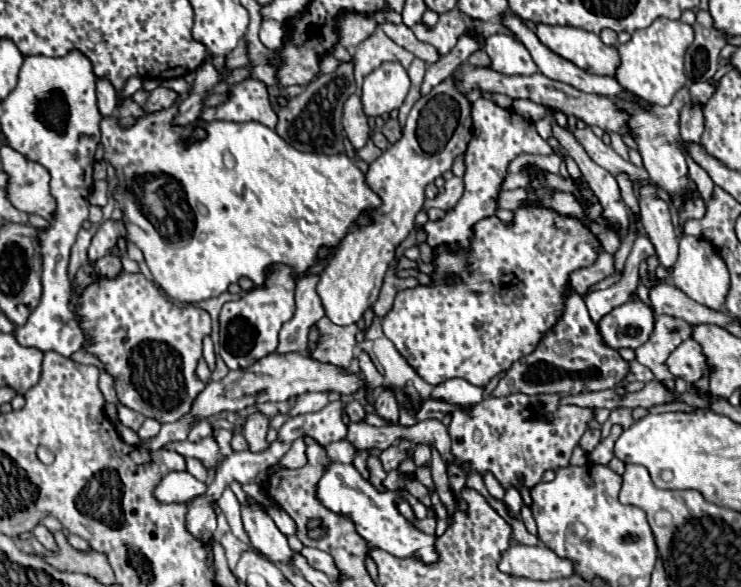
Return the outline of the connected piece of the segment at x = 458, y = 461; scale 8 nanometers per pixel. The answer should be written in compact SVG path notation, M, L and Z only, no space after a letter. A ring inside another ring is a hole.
M511 393L503 399L487 397L477 405L455 407L451 413L449 437L455 465L469 465L471 471L493 473L503 489L533 489L547 469L567 467L581 435L595 419L595 409L563 405L561 393L525 395ZM521 477L525 479L521 483Z

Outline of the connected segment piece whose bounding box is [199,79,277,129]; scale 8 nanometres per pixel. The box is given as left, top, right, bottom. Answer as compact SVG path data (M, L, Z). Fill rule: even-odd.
M247 79L229 89L227 101L203 111L199 121L257 121L269 129L275 129L277 113L269 103L265 83Z

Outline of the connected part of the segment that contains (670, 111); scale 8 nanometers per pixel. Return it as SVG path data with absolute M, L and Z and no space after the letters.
M683 87L671 101L671 105L667 107L653 107L653 111L645 111L643 107L629 107L629 103L621 103L625 107L625 111L633 111L633 123L637 123L637 145L639 145L639 153L643 157L643 165L649 173L649 177L653 179L655 185L659 185L669 197L673 199L681 199L681 209L679 209L679 225L683 225L689 219L703 219L705 215L705 201L703 197L691 197L697 191L695 181L689 177L689 169L687 169L687 161L683 151L677 147L677 143L673 143L673 139L679 139L679 111L685 103L689 103L689 91L687 87Z

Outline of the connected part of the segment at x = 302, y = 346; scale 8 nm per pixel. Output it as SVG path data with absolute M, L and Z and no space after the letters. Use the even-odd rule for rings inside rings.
M309 275L309 279L297 281L295 287L297 309L293 319L285 323L279 333L279 347L277 347L279 355L285 353L307 355L309 331L325 315L325 311L321 311L321 299L317 299L317 291L315 291L317 281L319 279L313 279L313 275Z

